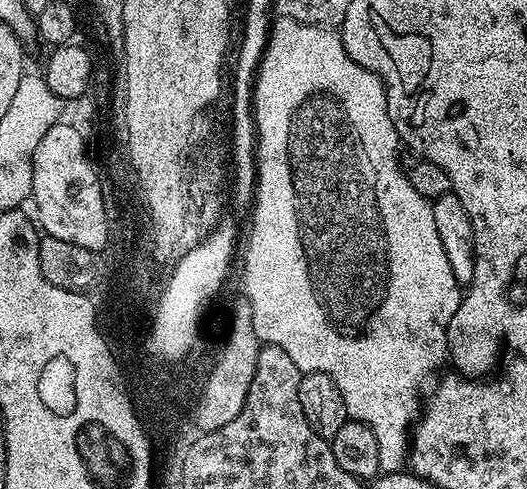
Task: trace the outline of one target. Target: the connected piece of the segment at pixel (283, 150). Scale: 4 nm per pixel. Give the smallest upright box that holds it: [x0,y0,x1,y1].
[242,17,461,473]

